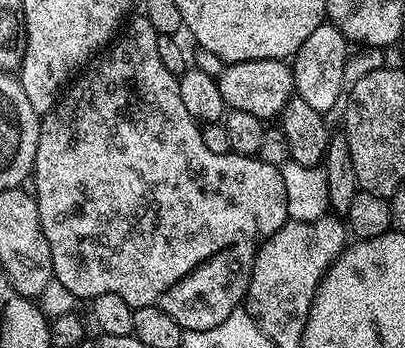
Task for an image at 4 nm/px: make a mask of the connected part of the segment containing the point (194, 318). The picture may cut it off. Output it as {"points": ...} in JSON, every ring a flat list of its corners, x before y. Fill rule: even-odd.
{"points":[[144,16,130,17,119,37,108,47,109,55,98,66,90,65,62,93,57,105,41,118,31,183,33,182,32,189,39,208,39,224,43,228,43,236,47,236,47,248,51,248,55,280,63,284,67,292,71,292,79,300,92,300,95,296,115,292,115,296,123,296,123,300,127,300,127,304,134,308,154,306,167,312,171,320,181,325,182,331,206,330,223,324,223,320,227,320,227,316,231,316,231,312,235,312,244,303,257,247,275,232,279,232,284,222,290,221,287,188,283,188,279,166,267,164,256,156,216,154,207,149,207,144,203,144,202,127,194,122,191,112,187,112,187,107,183,105,183,96,179,96,178,75,167,72,167,68,163,68,163,60,159,60,158,37,157,30,151,28,151,20]]}

